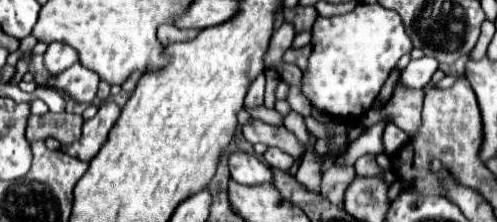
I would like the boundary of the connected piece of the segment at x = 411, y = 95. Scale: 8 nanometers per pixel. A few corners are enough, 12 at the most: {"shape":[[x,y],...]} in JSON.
{"shape":[[396,84],[384,108],[370,108],[362,124],[382,118],[412,136],[420,126],[424,90]]}

